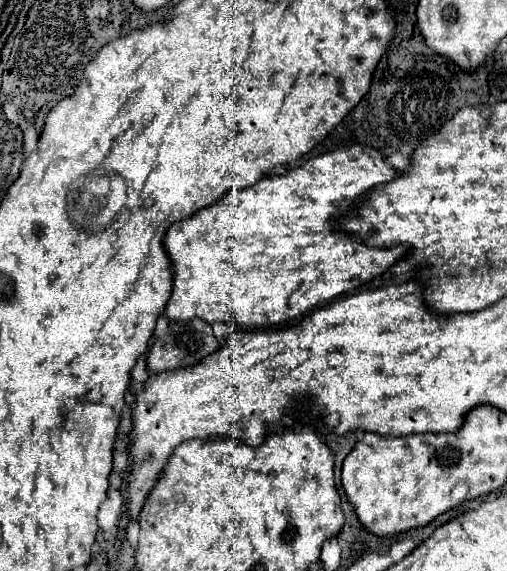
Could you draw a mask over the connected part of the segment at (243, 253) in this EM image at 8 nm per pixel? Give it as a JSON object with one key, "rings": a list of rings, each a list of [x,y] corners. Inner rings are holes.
{"rings":[[[353,145],[319,155],[283,175],[267,175],[247,189],[233,189],[221,201],[201,209],[189,219],[175,221],[163,239],[165,253],[173,269],[173,291],[163,315],[171,323],[195,317],[217,323],[233,321],[240,327],[279,325],[299,317],[319,303],[353,291],[373,277],[393,267],[405,253],[399,249],[373,249],[343,235],[335,235],[331,221],[341,213],[337,201],[353,201],[379,183],[395,179],[399,173],[383,163],[383,155],[367,145]]]}

